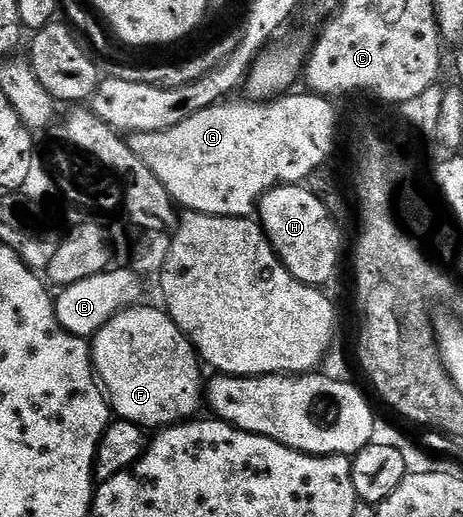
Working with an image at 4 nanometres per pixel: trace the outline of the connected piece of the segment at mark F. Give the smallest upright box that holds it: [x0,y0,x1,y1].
[90,304,206,432]

